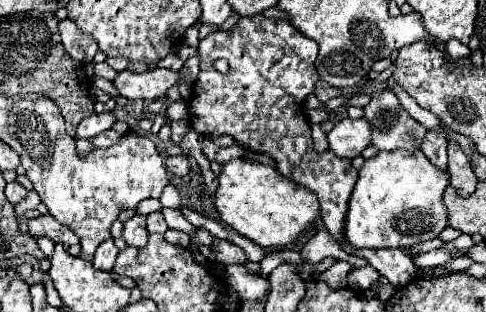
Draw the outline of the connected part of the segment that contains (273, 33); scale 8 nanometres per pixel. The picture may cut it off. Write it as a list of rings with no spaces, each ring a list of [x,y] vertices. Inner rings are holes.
[[[251,16],[241,18],[239,24],[233,30],[219,30],[209,34],[199,42],[199,56],[201,56],[201,72],[197,76],[197,82],[191,86],[191,98],[189,98],[189,124],[195,132],[203,136],[231,136],[237,144],[249,148],[251,152],[267,154],[273,162],[279,174],[285,178],[297,182],[299,186],[311,190],[317,194],[321,204],[321,220],[325,224],[325,230],[341,244],[341,248],[353,256],[365,258],[369,266],[373,266],[381,276],[385,276],[396,288],[407,286],[411,280],[415,280],[417,266],[413,260],[405,254],[401,248],[353,248],[345,240],[345,216],[347,216],[347,204],[353,192],[353,186],[357,182],[357,170],[353,168],[351,160],[337,158],[327,150],[325,154],[317,154],[311,140],[311,126],[305,116],[305,98],[313,94],[315,82],[319,78],[315,70],[317,60],[317,42],[301,34],[295,26],[291,26],[287,20],[277,18],[265,18],[265,16]],[[217,58],[225,58],[229,62],[229,72],[221,74],[213,68],[213,62]]]

